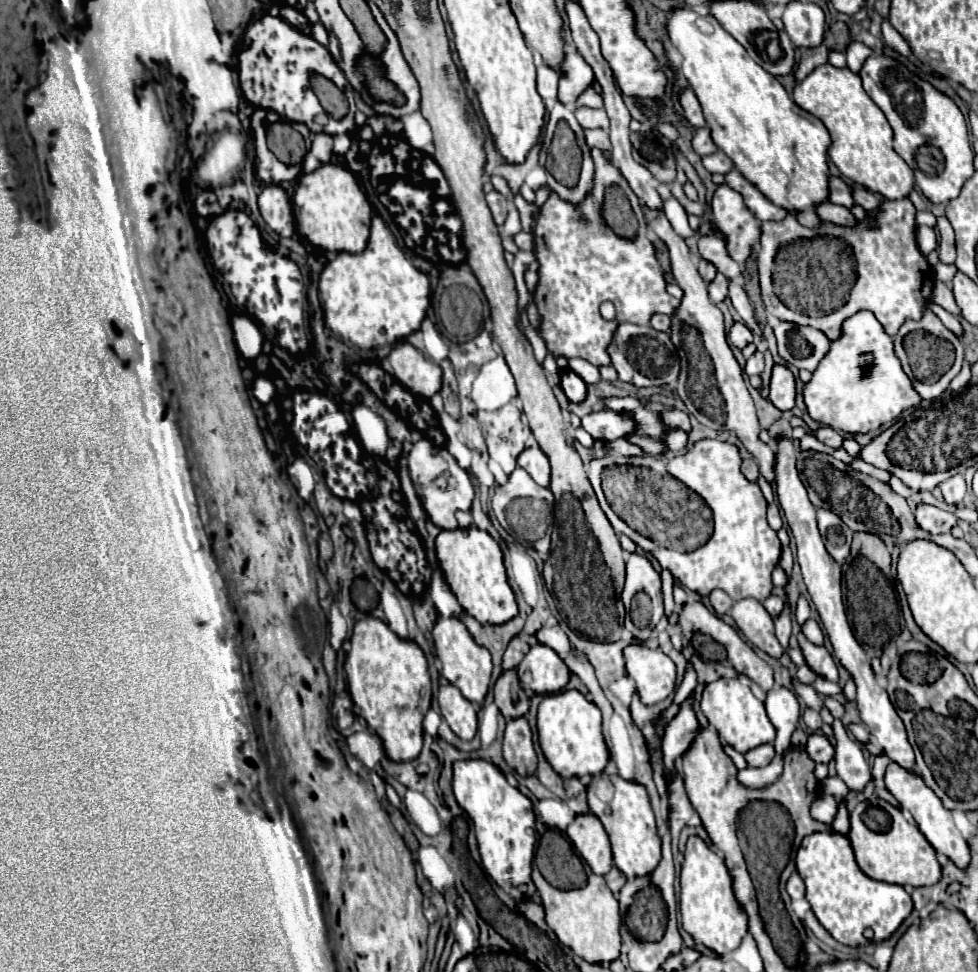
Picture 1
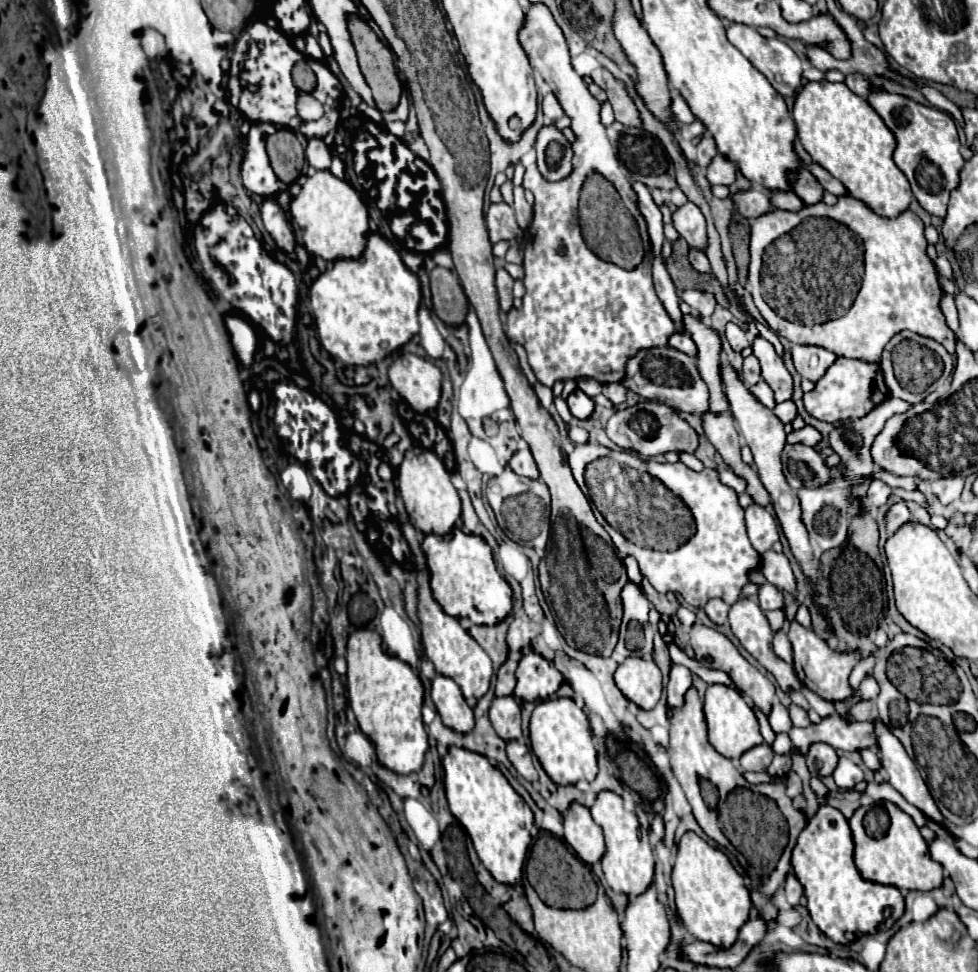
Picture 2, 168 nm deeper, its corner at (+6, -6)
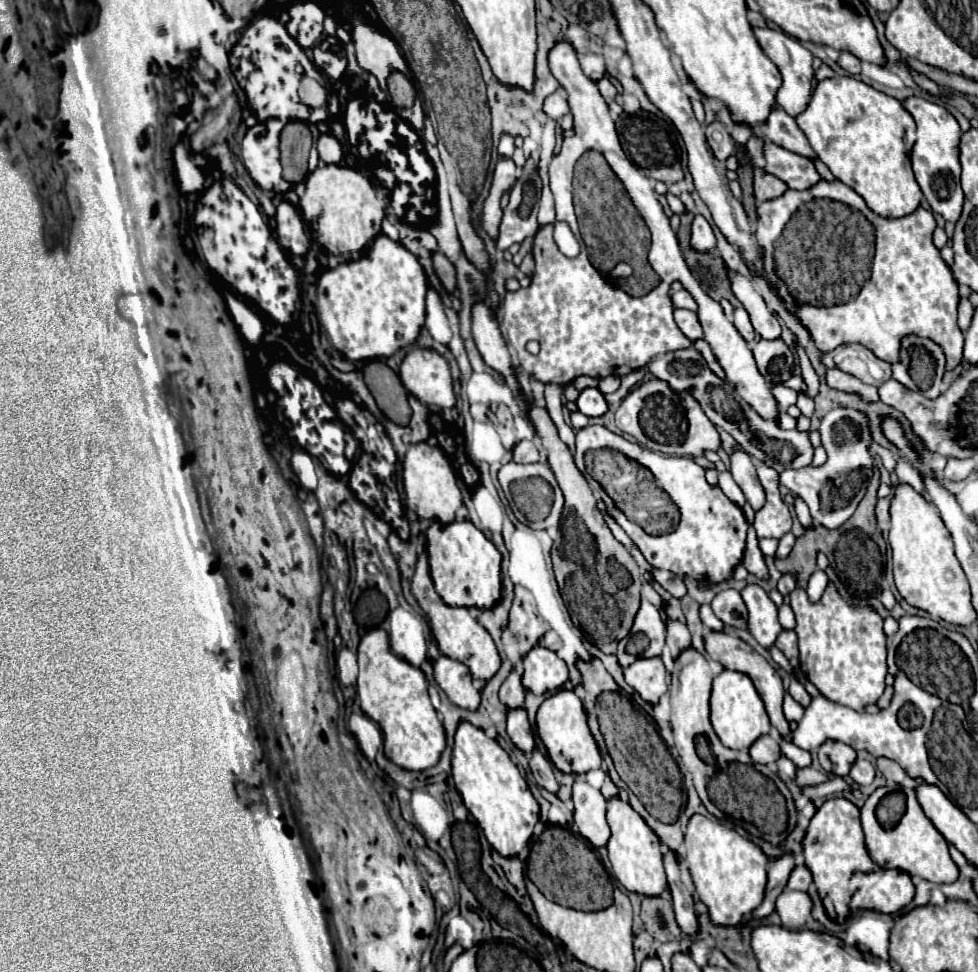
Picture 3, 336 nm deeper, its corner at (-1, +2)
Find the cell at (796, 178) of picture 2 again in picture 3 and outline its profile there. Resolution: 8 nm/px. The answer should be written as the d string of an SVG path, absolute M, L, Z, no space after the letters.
M767 143L765 145L765 159L767 159L765 171L783 179L789 185L789 189L803 191L803 189L809 189L821 181L821 175L817 173L813 161L809 161L801 155L795 155L779 145Z

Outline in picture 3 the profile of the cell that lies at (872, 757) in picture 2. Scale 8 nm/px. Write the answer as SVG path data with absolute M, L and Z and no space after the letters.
M877 757L877 769L883 773L883 777L891 783L901 783L905 779L905 771L903 767L899 767L899 763L885 759L885 757Z

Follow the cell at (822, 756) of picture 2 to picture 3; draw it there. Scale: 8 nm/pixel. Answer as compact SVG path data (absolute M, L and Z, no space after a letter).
M833 739L825 741L817 753L819 753L821 767L839 777L845 777L851 769L851 763L857 759L857 753L849 745Z

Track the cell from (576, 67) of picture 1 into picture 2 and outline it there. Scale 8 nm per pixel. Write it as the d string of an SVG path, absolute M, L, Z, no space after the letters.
M548 93L548 95L544 97L544 101L542 101L542 111L544 111L544 117L546 117L548 121L556 121L556 119L560 119L560 117L564 115L558 99L556 99L552 93Z

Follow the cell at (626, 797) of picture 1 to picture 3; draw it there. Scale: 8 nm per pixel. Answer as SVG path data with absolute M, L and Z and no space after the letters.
M617 795L607 801L607 823L611 827L611 839L607 843L609 861L619 883L633 893L639 895L661 895L667 887L667 877L663 869L663 853L659 847L659 837L651 827L643 821L643 817Z

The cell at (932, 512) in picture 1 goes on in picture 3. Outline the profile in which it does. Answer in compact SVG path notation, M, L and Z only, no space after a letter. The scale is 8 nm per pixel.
M889 495L885 499L879 499L877 501L877 509L875 509L877 521L879 521L879 527L881 527L883 535L889 531L889 505L891 505L891 499L893 499L893 495Z

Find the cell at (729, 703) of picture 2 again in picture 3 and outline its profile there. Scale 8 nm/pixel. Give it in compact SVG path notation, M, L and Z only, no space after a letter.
M727 669L713 681L711 723L721 743L729 749L749 749L753 741L757 741L761 735L767 735L771 731L771 723L765 713L763 701L757 695L751 679L745 673L727 671Z

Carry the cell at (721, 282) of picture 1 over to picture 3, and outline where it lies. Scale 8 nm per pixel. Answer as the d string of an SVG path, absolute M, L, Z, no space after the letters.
M681 289L677 293L673 293L673 305L675 307L683 307L683 309L691 309L691 311L697 311L697 303L695 299L691 297L691 293L687 289Z

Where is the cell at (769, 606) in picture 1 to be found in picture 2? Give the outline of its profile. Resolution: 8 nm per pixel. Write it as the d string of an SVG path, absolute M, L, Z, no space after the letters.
M760 569L752 571L750 583L758 585L758 605L760 605L762 611L782 609L784 607L784 593L780 589L776 589L772 583L768 583Z

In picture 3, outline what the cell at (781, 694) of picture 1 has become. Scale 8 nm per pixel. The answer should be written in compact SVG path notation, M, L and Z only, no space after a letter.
M787 693L785 695L785 701L783 701L783 713L785 713L785 719L787 721L799 721L801 717L803 717L803 707L799 707L799 703L795 703L793 699L791 699L791 695Z

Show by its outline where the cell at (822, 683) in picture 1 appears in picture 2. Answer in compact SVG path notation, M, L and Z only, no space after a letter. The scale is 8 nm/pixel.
M866 675L866 679L862 681L862 685L856 689L856 695L852 697L852 699L848 699L846 703L848 705L852 705L852 703L856 703L856 701L862 701L862 699L870 699L870 701L874 701L876 697L878 697L878 683L876 683L876 679L872 677L872 675Z

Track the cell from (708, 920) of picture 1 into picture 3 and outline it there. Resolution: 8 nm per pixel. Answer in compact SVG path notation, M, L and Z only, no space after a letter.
M693 815L685 829L685 859L699 899L709 909L709 919L717 927L735 927L755 911L765 893L767 857L749 839L727 829L725 821L705 815Z

